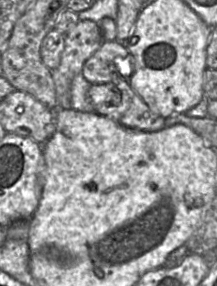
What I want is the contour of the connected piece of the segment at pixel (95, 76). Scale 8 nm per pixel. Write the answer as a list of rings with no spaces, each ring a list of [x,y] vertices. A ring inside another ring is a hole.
[[[117,40],[104,41],[100,48],[84,63],[82,74],[91,84],[104,84],[118,81],[122,78],[128,80],[133,71],[132,56],[125,45]]]

